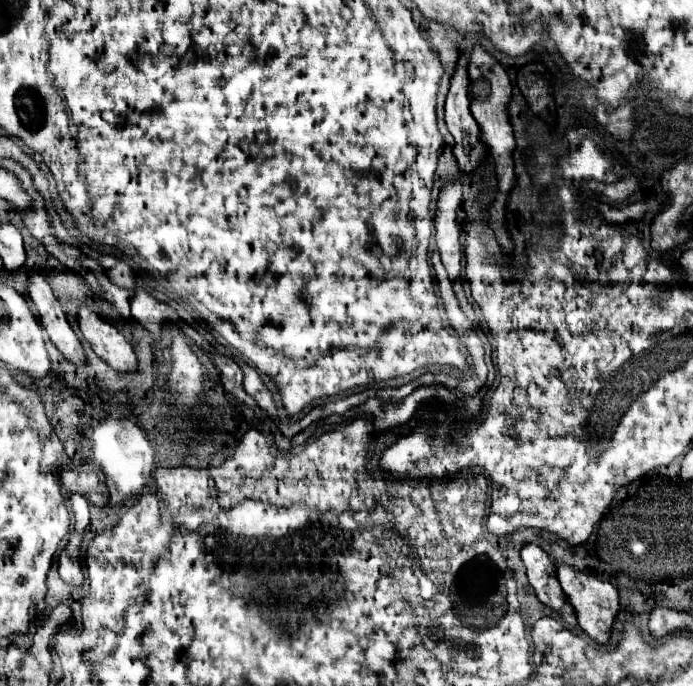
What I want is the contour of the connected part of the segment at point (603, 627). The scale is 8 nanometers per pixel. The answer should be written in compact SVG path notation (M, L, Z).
M557 566L557 580L565 592L565 596L569 598L573 610L575 610L575 616L577 616L577 622L579 626L593 638L597 640L599 644L605 644L609 640L609 634L611 634L611 624L613 624L613 618L619 610L619 594L617 590L609 584L609 582L603 582L591 574L585 574L585 572L579 572L571 566Z

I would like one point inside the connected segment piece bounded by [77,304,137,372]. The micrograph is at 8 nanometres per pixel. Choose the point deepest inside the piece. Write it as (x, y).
(107, 342)

